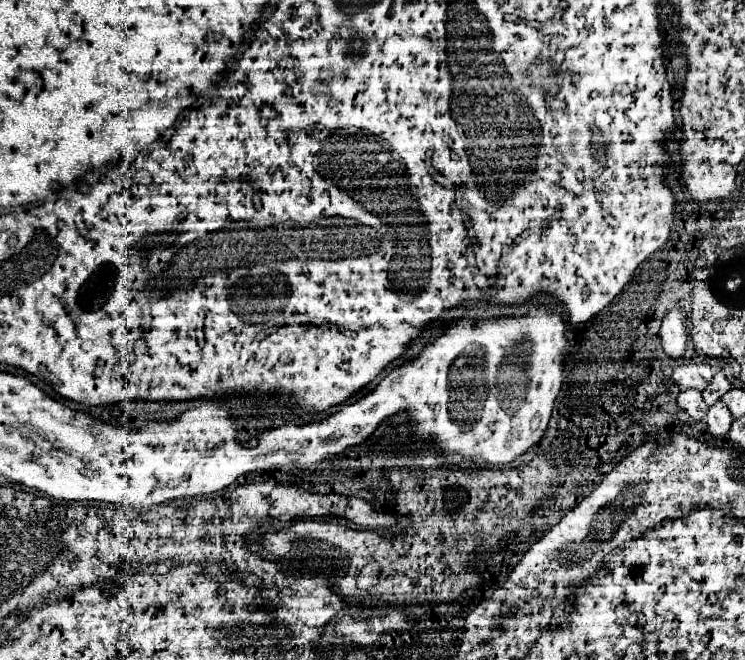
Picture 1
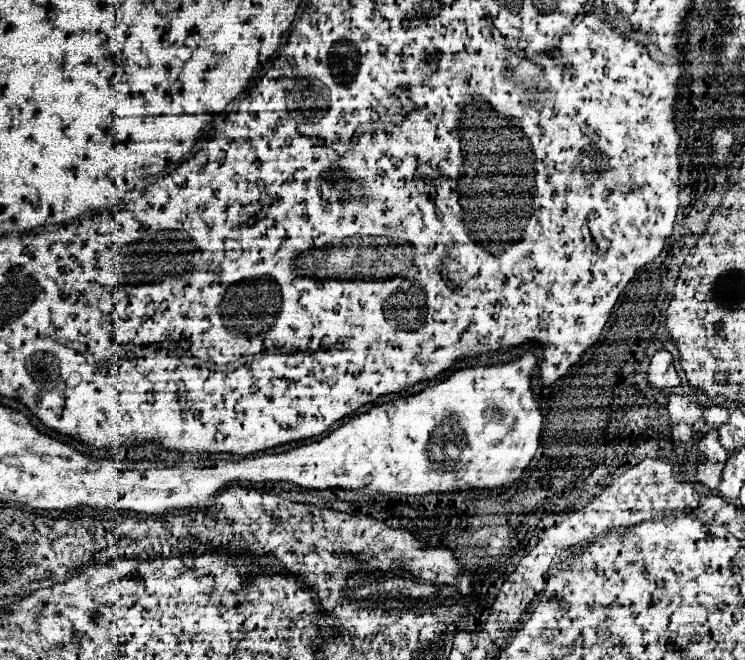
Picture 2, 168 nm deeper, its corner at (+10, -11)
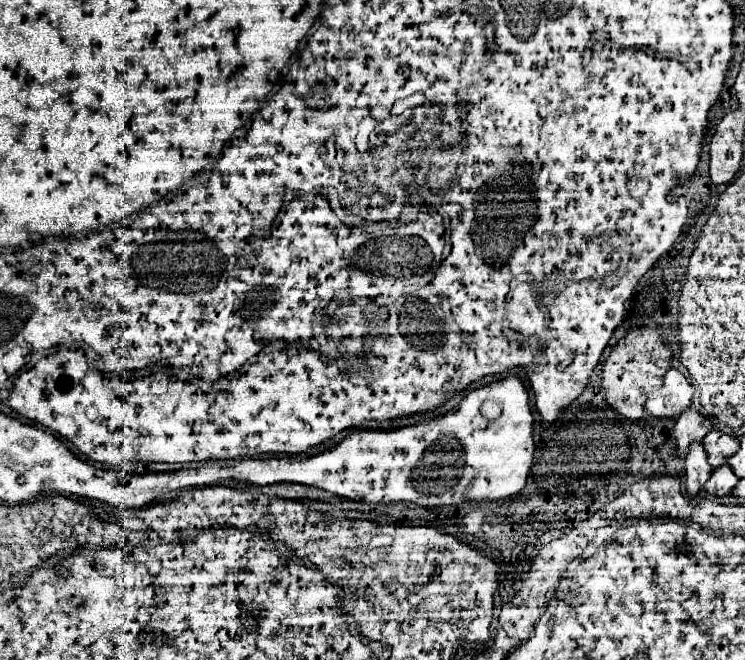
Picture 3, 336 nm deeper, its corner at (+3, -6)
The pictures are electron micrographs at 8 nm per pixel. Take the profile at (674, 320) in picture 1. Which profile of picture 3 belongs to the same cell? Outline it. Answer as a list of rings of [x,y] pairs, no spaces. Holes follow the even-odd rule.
[[[670,369],[664,377],[660,391],[654,391],[646,403],[646,409],[656,419],[678,419],[692,405],[694,389],[690,381],[678,371]]]

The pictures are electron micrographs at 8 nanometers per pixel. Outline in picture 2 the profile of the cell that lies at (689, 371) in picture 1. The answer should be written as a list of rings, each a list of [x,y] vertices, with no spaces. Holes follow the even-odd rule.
[[[671,394],[667,402],[667,412],[671,416],[671,424],[687,422],[693,426],[703,416],[701,404],[693,402],[693,398],[687,394]]]

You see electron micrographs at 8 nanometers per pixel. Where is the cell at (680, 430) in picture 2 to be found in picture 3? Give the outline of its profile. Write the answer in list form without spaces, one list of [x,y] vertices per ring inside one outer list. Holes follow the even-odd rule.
[[[696,443],[686,459],[686,489],[690,495],[698,495],[704,489],[704,483],[710,479],[712,467],[704,455],[702,443]]]

